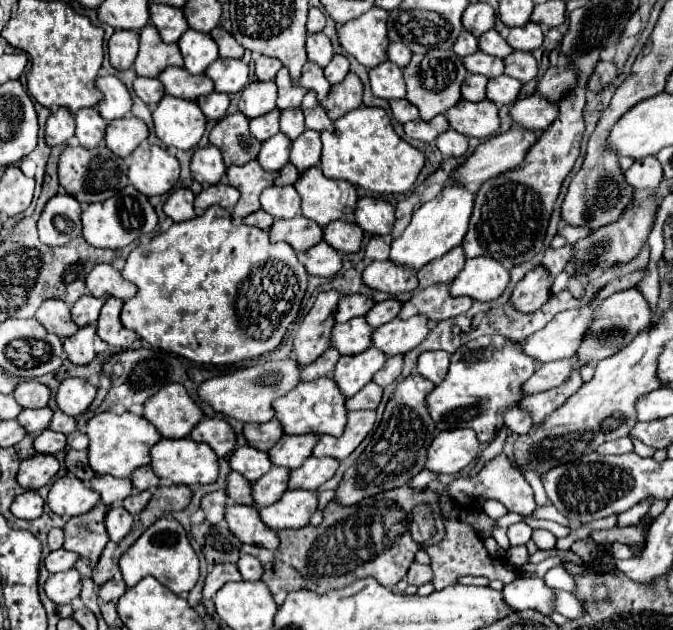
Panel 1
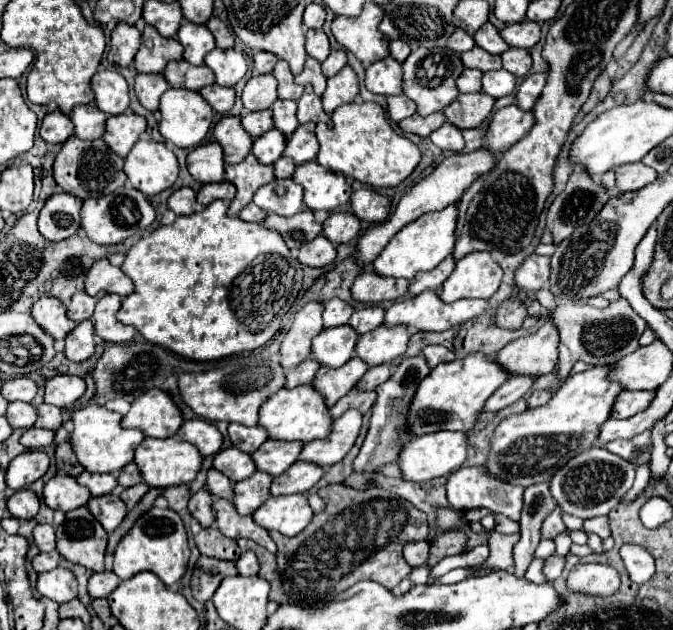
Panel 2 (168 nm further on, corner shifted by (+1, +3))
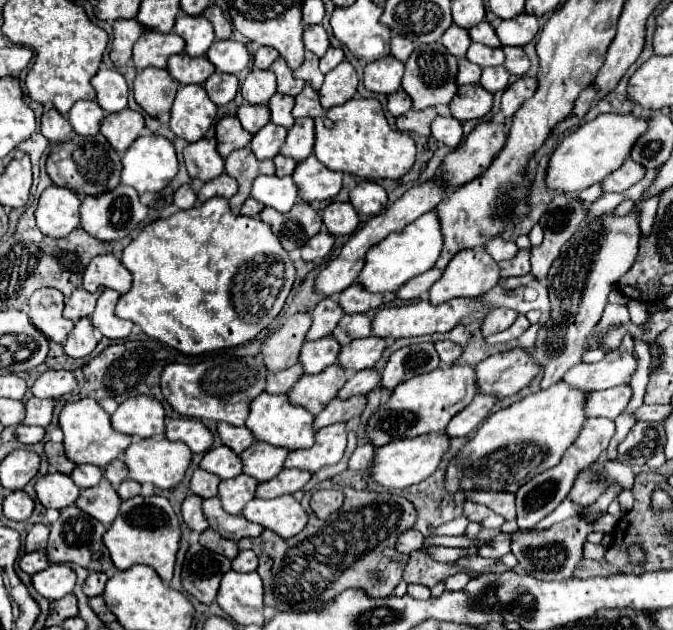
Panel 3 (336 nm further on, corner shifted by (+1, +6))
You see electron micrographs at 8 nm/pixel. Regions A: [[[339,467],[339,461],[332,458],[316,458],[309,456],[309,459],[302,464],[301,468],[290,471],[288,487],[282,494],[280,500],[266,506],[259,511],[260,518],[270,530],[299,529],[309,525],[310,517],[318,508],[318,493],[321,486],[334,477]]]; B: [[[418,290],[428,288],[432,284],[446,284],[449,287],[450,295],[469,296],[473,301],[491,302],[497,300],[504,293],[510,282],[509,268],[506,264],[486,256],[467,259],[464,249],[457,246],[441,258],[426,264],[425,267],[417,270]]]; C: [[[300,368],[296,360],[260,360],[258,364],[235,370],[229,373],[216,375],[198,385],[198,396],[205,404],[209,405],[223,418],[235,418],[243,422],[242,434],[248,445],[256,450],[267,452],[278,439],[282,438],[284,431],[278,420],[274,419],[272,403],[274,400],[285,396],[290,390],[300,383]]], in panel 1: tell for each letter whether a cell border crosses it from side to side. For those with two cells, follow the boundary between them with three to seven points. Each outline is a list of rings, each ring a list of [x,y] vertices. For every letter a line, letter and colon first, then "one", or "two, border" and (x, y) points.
A: two, border (287, 489), (300, 488), (318, 492)
B: two, border (467, 259), (458, 273), (448, 286)
C: two, border (273, 419), (265, 422), (244, 423)

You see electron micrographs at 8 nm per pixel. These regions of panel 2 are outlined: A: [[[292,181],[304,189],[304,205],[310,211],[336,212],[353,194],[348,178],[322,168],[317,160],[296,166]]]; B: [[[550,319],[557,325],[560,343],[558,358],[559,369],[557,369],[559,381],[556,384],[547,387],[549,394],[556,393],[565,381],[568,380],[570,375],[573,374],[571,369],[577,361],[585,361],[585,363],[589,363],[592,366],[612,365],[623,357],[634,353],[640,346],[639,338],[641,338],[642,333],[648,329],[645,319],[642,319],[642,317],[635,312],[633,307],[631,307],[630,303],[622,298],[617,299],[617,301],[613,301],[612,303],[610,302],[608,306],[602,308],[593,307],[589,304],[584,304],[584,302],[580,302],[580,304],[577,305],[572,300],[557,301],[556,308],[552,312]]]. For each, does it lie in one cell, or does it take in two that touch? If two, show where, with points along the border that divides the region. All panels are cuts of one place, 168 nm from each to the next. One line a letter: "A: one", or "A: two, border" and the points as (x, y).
A: one
B: one

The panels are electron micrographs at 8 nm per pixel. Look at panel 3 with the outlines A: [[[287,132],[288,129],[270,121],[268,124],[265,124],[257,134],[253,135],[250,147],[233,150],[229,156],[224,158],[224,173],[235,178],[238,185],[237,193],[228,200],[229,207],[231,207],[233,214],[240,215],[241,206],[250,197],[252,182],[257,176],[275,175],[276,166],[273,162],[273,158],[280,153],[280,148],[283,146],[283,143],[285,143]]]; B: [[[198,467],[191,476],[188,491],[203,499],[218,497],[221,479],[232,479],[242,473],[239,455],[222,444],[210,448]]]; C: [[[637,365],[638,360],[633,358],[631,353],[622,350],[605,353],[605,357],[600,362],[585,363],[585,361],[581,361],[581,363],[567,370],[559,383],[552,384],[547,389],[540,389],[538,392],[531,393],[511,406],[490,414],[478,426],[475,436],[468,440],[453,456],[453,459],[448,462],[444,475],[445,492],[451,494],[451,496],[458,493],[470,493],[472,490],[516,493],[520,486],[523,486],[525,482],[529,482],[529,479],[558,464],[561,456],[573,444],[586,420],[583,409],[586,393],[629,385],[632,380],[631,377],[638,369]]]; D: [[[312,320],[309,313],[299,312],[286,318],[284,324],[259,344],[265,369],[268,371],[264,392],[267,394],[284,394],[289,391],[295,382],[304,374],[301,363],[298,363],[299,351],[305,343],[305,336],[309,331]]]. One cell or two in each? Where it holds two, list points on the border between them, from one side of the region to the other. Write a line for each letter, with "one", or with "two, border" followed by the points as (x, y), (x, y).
A: two, border (250, 146), (250, 150), (259, 159), (272, 159)
B: two, border (198, 469), (214, 473), (220, 479)
C: two, border (561, 381), (573, 388), (585, 393)
D: two, border (298, 363), (283, 369), (268, 373)

